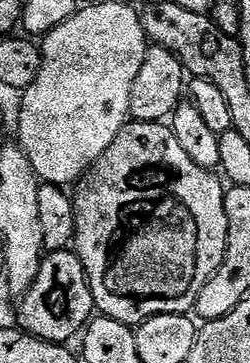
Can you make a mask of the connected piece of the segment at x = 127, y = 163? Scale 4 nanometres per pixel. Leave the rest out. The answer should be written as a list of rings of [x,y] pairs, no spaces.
[[[130,121],[125,129],[119,132],[119,136],[99,156],[96,164],[89,169],[88,174],[76,183],[77,194],[72,195],[75,208],[75,253],[87,272],[87,280],[91,284],[94,307],[104,317],[117,320],[124,326],[134,328],[147,321],[148,318],[163,316],[164,314],[189,314],[197,305],[199,292],[203,292],[205,285],[215,276],[215,272],[225,263],[225,249],[229,246],[229,225],[227,224],[227,212],[225,211],[226,187],[221,186],[222,179],[214,171],[204,170],[196,166],[183,152],[179,140],[175,140],[172,129],[160,122],[134,122]]]

